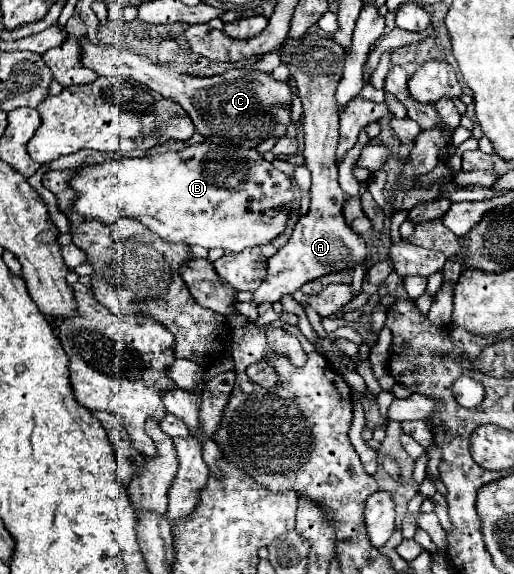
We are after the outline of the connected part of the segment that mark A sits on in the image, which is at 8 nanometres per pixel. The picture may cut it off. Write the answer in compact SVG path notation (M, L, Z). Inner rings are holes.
M310 29L300 39L288 39L294 43L290 55L292 75L298 87L298 95L304 107L304 163L312 175L310 189L310 209L296 223L292 239L268 259L268 275L262 285L254 291L254 301L274 303L286 293L294 293L304 283L314 281L328 273L338 273L338 269L354 269L366 259L366 241L356 235L344 219L346 193L338 185L338 165L336 165L336 145L338 145L338 113L336 113L336 85L340 83L344 71L344 51L334 47L336 43L322 31ZM318 45L320 49L304 49Z

